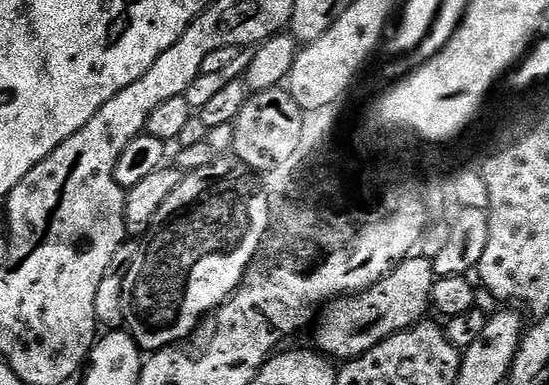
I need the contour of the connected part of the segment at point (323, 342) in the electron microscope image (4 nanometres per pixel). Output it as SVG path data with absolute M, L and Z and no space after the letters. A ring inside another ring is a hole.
M410 256L367 290L336 298L322 311L323 315L318 315L320 326L315 334L319 341L318 349L331 360L360 358L369 352L369 348L381 344L389 336L424 321L426 314L423 313L428 313L435 280L432 259Z

